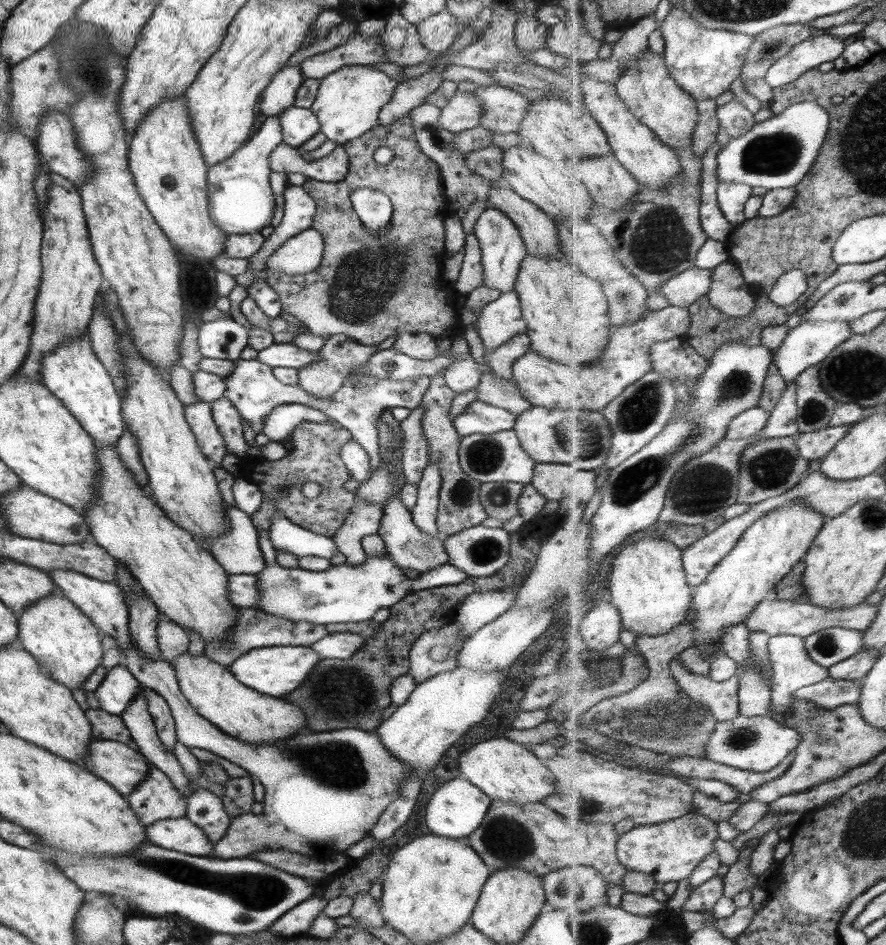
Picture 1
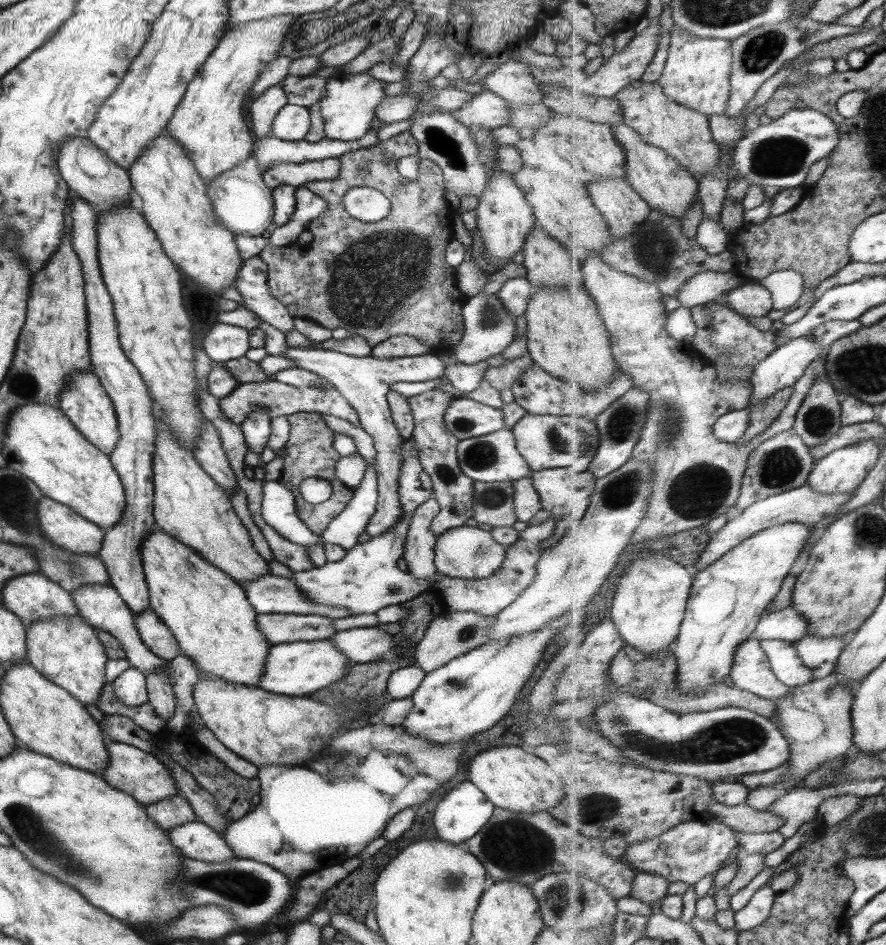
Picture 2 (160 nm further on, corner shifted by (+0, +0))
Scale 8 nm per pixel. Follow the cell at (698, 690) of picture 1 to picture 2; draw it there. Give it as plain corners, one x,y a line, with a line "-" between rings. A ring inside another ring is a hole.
752,636
743,645
739,645
735,654
730,678
736,688
773,700
782,699
790,693
792,688
775,675
759,640

